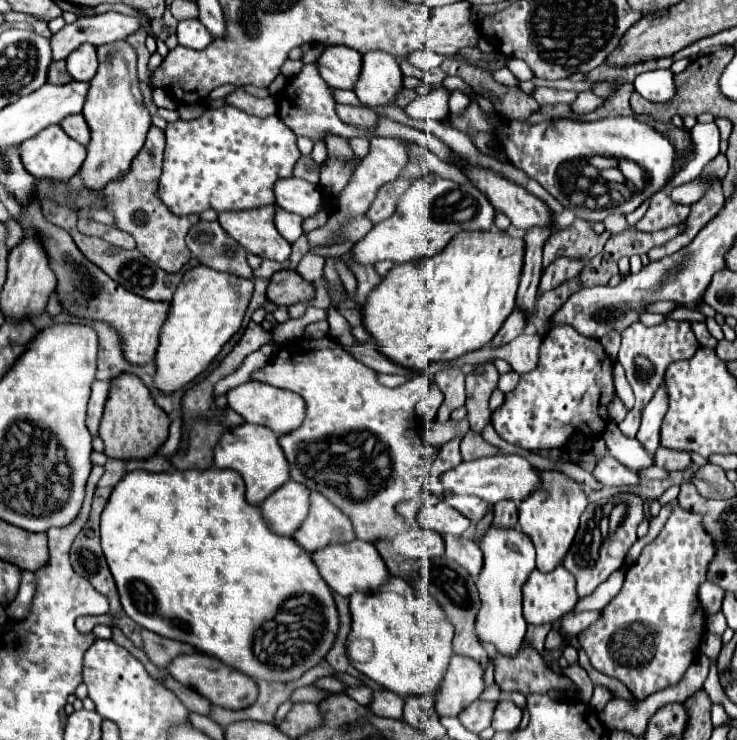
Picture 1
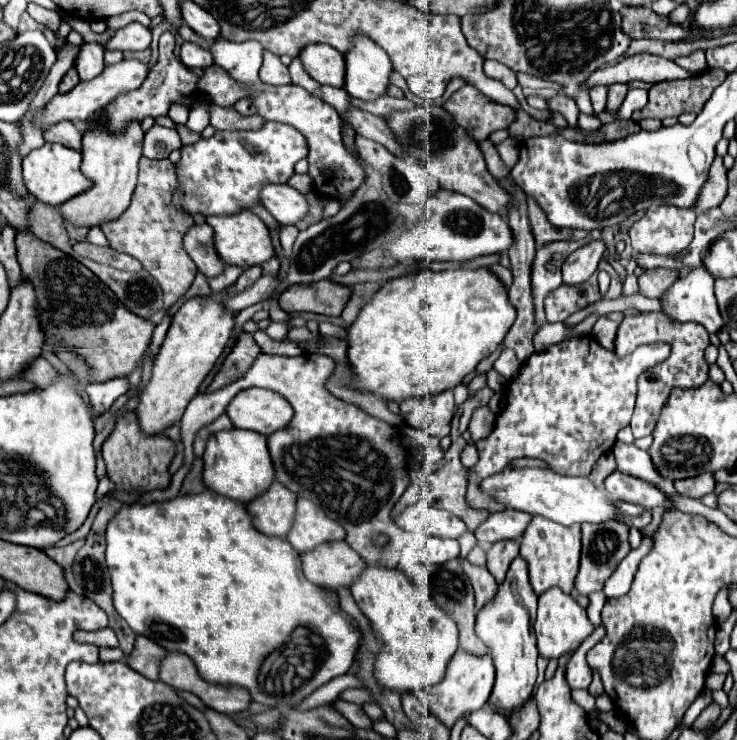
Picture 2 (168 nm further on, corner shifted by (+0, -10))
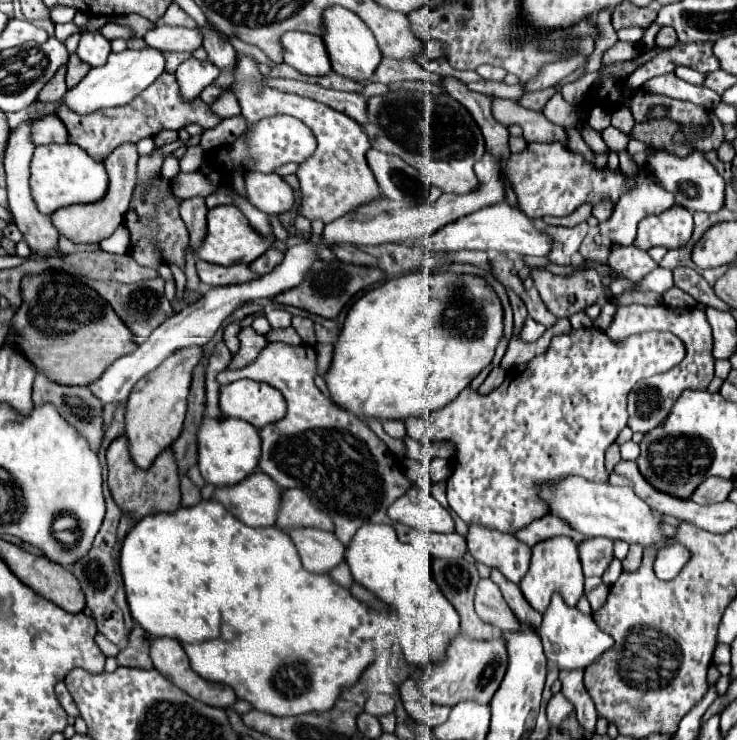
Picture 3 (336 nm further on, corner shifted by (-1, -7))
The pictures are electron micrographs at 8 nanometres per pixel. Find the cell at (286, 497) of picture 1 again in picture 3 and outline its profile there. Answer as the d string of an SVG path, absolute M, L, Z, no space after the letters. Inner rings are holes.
M262 471L232 489L218 487L214 497L250 527L272 527L282 505L282 489Z

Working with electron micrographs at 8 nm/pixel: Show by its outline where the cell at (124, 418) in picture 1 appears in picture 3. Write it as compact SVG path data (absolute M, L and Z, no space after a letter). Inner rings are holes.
M118 435L106 449L108 461L108 487L114 501L122 511L132 513L134 519L142 519L144 515L158 511L176 511L180 507L180 475L174 461L174 451L166 447L152 463L150 469L140 469L128 449L128 437Z

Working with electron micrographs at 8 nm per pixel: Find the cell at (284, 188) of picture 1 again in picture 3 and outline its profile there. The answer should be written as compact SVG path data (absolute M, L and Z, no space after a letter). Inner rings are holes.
M250 173L246 193L248 201L268 215L280 215L294 207L294 189L276 173Z

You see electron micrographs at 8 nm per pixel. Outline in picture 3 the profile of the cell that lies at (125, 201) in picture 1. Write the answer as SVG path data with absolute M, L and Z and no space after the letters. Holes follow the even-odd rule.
M156 175L150 183L140 183L134 189L130 207L124 217L124 227L130 233L130 249L128 255L144 267L152 267L158 271L160 265L178 265L184 269L186 265L186 247L188 247L188 231L180 217L182 199L178 199L172 191L172 183L162 175Z

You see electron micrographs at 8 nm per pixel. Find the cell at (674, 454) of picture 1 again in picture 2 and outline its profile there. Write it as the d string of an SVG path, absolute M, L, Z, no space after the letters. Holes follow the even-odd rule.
M699 474L695 478L689 478L689 480L677 480L675 482L675 490L677 494L681 496L687 496L687 498L695 498L695 500L701 500L705 494L711 494L715 490L717 482L713 478L713 474Z

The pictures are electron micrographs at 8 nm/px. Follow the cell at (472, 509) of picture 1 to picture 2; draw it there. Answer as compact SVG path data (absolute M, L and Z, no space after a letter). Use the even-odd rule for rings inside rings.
M507 508L507 512L491 514L475 530L475 536L479 542L485 542L485 544L493 544L499 540L519 540L527 530L527 524L531 522L531 518L533 516L527 512Z

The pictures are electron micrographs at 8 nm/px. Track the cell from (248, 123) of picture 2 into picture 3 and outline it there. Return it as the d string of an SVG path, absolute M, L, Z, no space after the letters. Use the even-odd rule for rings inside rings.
M164 71L148 89L144 89L144 93L140 93L140 97L134 97L128 105L100 109L88 115L70 113L70 109L64 109L64 105L58 105L56 115L64 121L70 135L68 137L70 143L80 145L96 161L102 161L106 153L112 153L112 149L116 149L122 143L128 143L128 141L138 143L144 137L150 137L150 135L154 137L162 129L180 129L190 123L198 123L204 129L210 129L222 121L216 113L212 113L210 105L206 105L202 99L192 99L192 101L182 99L180 85L176 83L176 75L168 71Z

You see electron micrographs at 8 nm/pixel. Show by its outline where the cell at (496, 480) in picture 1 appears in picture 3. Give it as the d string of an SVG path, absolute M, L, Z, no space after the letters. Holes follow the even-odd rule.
M562 477L554 483L538 483L538 497L546 501L552 515L564 519L574 531L586 537L612 537L624 539L628 543L640 543L644 547L656 545L664 547L666 535L660 533L660 517L628 487L614 487L610 483L596 483L584 477Z

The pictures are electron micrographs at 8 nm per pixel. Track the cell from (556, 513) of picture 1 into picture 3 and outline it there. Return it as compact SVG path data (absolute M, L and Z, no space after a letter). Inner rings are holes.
M550 537L546 541L540 541L538 545L534 545L530 569L528 569L526 577L520 581L520 589L526 597L526 601L540 613L544 613L544 609L548 607L554 591L560 591L568 605L576 605L580 595L584 593L584 575L582 575L580 559L578 559L576 541L572 537Z

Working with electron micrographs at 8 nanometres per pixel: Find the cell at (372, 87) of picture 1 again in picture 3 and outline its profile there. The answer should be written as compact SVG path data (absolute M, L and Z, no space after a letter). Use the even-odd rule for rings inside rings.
M334 5L332 9L324 11L324 21L326 21L324 43L326 43L328 55L330 55L332 69L338 75L348 77L352 81L366 81L368 77L372 77L382 61L382 53L378 49L374 33L366 27L366 23L356 13L348 11L340 5Z

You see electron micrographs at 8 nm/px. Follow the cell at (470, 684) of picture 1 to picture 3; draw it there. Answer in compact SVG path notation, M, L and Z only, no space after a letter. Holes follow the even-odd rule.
M458 635L452 639L452 645L448 645L448 659L444 663L436 663L428 667L420 679L420 691L436 705L454 707L460 701L476 701L482 705L488 705L492 699L492 693L500 687L500 681L504 677L504 669L508 665L504 641L500 637L494 637L492 641L472 641L468 637Z

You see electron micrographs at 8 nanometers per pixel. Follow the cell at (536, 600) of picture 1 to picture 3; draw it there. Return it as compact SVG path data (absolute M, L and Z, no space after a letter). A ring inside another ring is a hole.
M560 593L552 595L552 601L542 615L542 625L538 631L540 631L542 643L544 643L546 659L556 663L558 669L584 669L592 661L596 661L596 657L600 657L600 653L604 653L612 647L612 637L606 635L596 625L594 617L584 615L576 607L566 605L564 599L560 597Z

